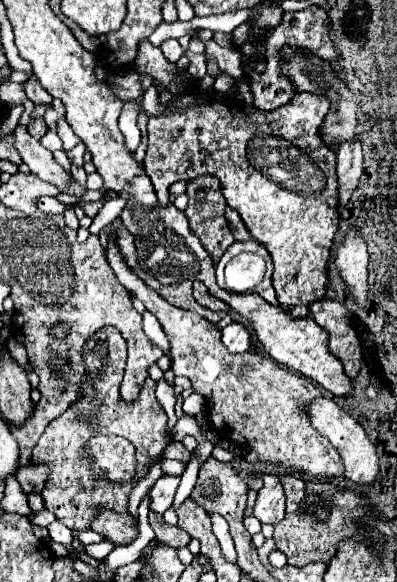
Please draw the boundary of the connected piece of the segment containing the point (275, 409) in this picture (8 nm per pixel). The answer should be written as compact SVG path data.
M115 218L113 222L109 222L103 232L107 234L107 262L113 268L115 276L119 278L119 282L133 294L137 296L145 308L149 312L155 314L155 318L161 322L169 342L171 342L171 370L175 376L187 376L193 384L193 390L203 394L207 400L207 418L211 422L211 426L225 438L235 440L241 446L249 446L259 454L259 460L273 460L273 462L285 462L287 470L285 472L299 472L303 480L321 480L325 476L343 476L343 462L339 458L339 454L335 452L335 448L329 444L327 438L323 438L321 434L317 434L307 416L303 414L305 406L315 398L321 396L321 390L315 386L315 382L311 382L309 378L295 374L283 366L279 366L279 362L275 362L273 358L265 358L261 354L255 354L253 350L245 352L245 354L231 354L227 352L227 348L221 342L221 328L217 324L211 324L209 320L203 320L203 316L199 316L197 312L187 312L183 308L175 308L171 306L167 300L163 300L153 288L149 288L139 276L135 276L135 272L131 272L131 268L127 268L127 262L123 260L119 246L115 246L115 232L117 228L123 228L123 222L119 218Z

